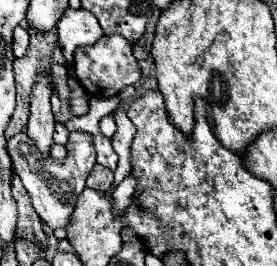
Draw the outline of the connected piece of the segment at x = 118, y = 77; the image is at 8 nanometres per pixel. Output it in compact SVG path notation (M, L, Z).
M119 34L101 36L93 46L79 46L79 48L75 48L73 56L75 56L75 60L73 60L75 78L81 84L81 88L91 96L111 98L111 96L119 94L125 86L131 86L131 84L139 82L139 78L141 78L141 68L131 52L131 44L127 40L123 40L123 36L119 36Z

